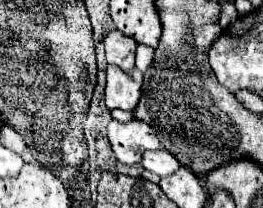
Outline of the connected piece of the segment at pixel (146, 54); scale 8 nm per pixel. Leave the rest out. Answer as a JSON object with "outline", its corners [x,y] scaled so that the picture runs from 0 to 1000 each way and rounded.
{"outline":[[[532,212],[532,221],[517,231],[517,327],[525,327],[532,346],[548,346],[548,337],[570,317],[578,279],[586,279],[586,240],[578,240],[578,231],[563,231],[563,221],[548,221],[548,212]]]}

